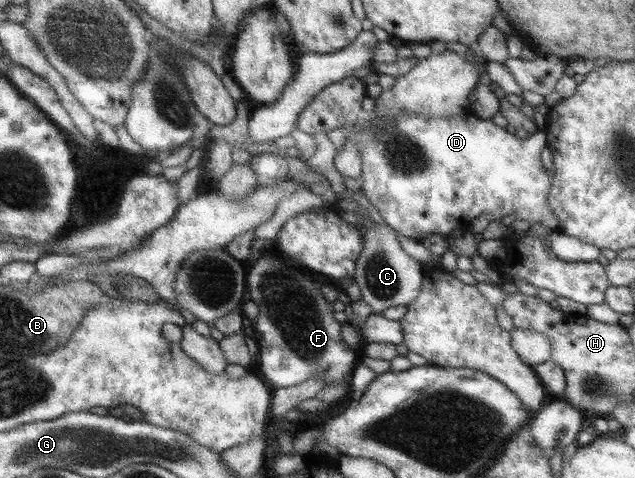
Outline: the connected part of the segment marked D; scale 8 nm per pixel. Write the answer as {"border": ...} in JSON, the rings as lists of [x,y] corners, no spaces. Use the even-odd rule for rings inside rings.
{"border":[[[399,112],[399,114],[389,116],[385,120],[371,120],[371,117],[370,119],[367,117],[369,116],[363,116],[357,126],[353,126],[350,131],[346,132],[346,136],[348,139],[354,139],[357,145],[361,146],[363,173],[360,180],[362,181],[361,190],[364,196],[380,212],[384,222],[397,234],[401,234],[406,238],[413,238],[417,241],[422,240],[428,234],[441,234],[448,237],[453,230],[469,225],[472,220],[478,218],[481,214],[487,215],[488,220],[502,219],[506,216],[514,215],[516,220],[528,221],[530,226],[541,223],[542,226],[557,230],[558,218],[552,214],[553,210],[550,208],[549,201],[549,192],[553,178],[548,176],[540,159],[542,150],[547,147],[547,134],[544,130],[537,130],[534,135],[526,139],[520,139],[517,135],[508,133],[504,127],[496,125],[492,119],[478,118],[472,113],[463,114],[462,116],[450,116],[448,118],[432,118],[431,116],[422,116],[415,112]]]}

